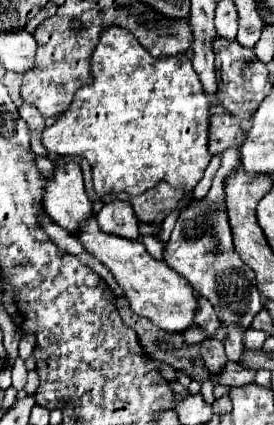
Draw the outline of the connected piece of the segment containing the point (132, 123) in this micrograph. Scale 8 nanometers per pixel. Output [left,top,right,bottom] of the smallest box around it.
[42,26,212,208]

